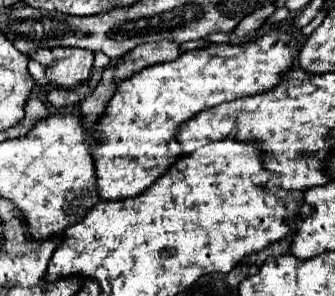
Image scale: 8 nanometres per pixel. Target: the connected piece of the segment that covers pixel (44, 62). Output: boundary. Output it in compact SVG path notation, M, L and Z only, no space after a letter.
M53 48L53 50L33 50L29 54L31 60L39 62L47 76L51 78L51 84L71 88L79 82L85 82L91 74L95 54L91 50L75 50L75 48Z

